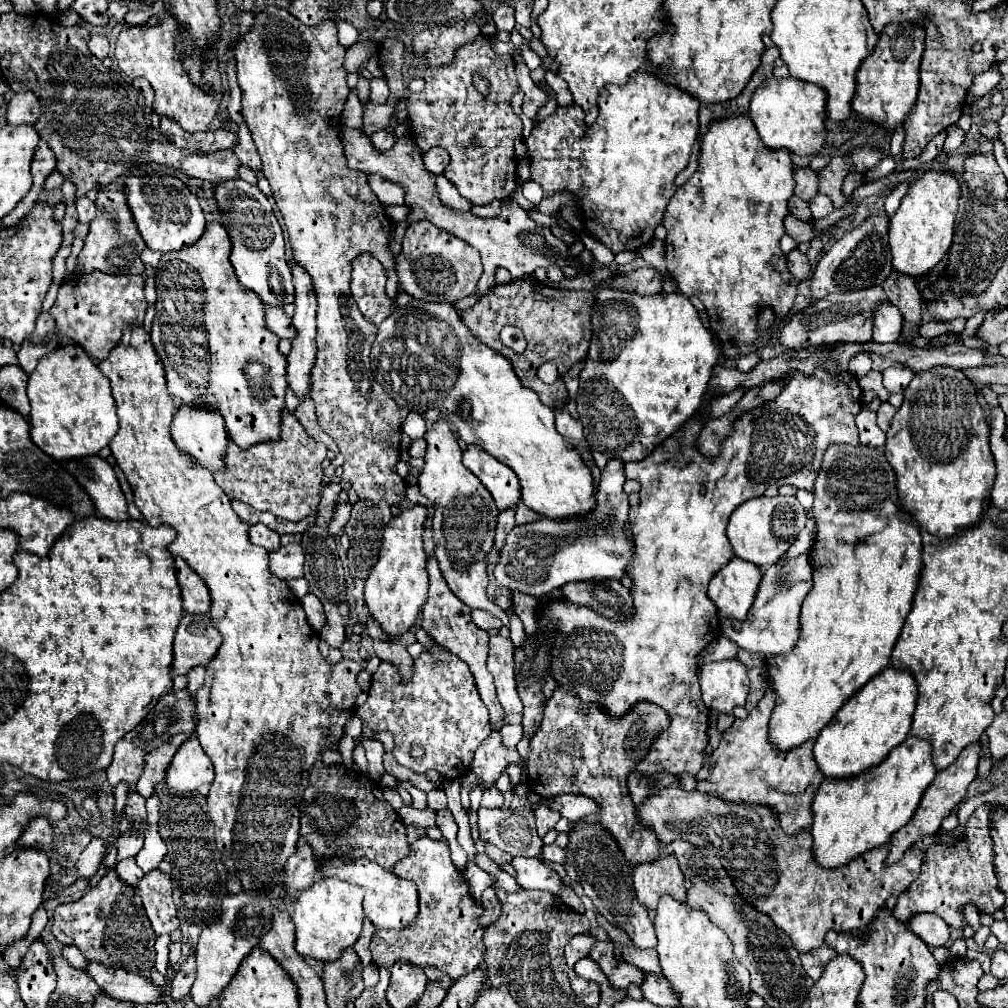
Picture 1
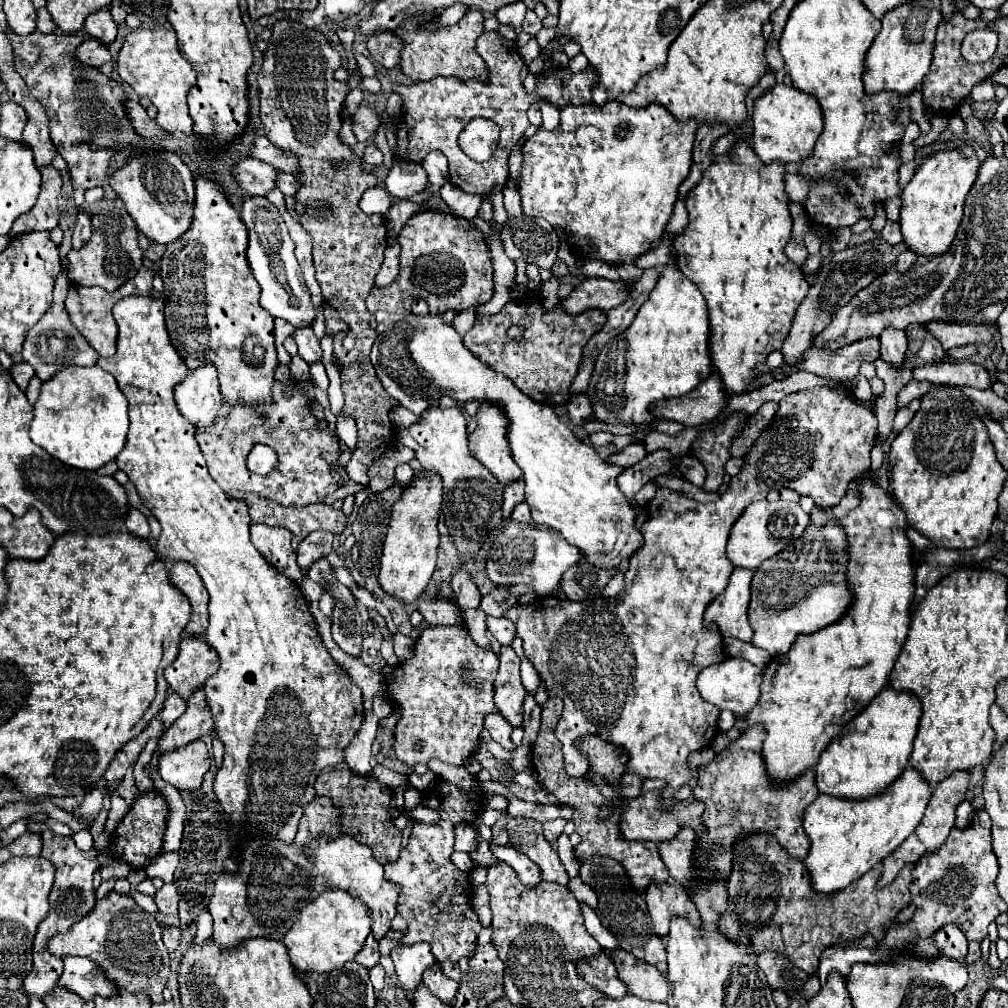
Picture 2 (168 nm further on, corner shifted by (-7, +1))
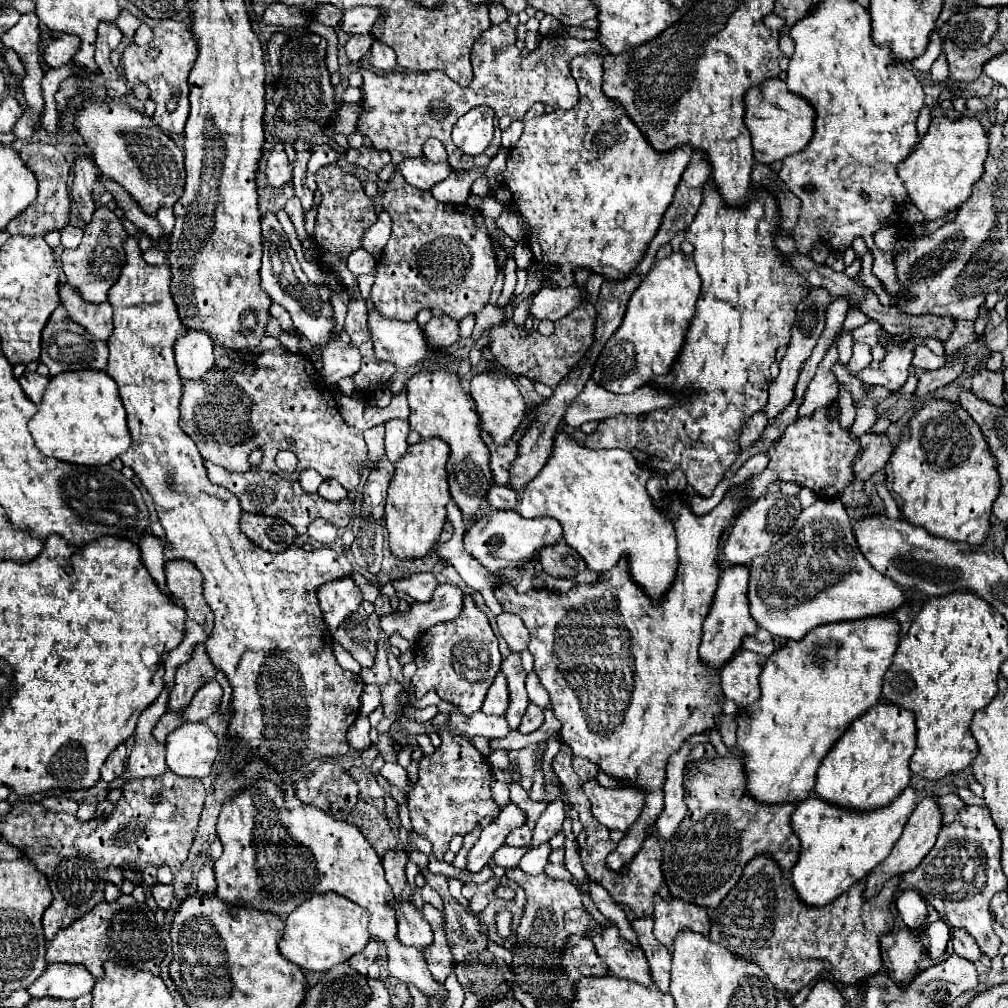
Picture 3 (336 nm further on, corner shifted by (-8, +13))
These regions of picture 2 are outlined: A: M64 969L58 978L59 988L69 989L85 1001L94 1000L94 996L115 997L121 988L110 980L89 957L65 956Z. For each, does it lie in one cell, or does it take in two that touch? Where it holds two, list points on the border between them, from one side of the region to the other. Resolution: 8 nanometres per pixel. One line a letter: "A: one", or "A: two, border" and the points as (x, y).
A: one

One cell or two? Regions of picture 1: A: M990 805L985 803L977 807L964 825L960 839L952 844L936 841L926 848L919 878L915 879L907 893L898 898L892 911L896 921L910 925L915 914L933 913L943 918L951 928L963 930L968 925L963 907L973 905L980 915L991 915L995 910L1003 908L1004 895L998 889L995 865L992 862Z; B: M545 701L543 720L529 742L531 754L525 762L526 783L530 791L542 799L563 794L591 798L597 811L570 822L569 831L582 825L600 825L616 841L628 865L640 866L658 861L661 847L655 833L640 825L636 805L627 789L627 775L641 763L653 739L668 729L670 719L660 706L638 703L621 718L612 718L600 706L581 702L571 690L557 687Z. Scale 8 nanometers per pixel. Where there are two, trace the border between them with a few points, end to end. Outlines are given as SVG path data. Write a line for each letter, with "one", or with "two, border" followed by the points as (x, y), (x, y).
A: one
B: one

